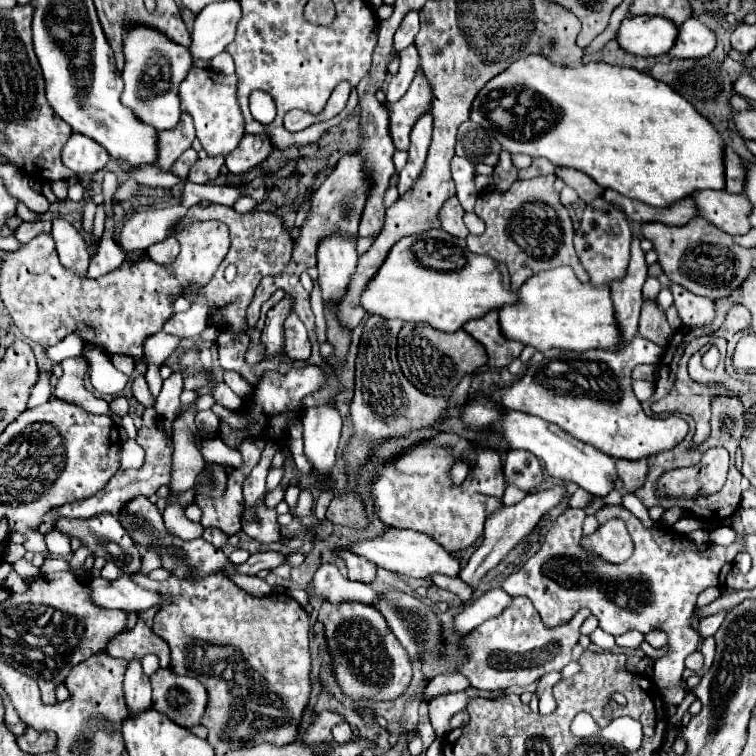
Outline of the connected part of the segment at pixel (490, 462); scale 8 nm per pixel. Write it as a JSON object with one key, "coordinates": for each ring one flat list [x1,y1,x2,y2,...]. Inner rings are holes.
{"coordinates":[[439,431,433,439,421,441,413,447,409,447,405,453,395,455,391,461,385,461,377,475,373,477,369,491,373,499,373,511,377,517,391,527,401,527,401,529,413,529,419,533,429,535,435,539,439,545,443,545,449,553,463,551,471,547,481,535,483,535,483,525,485,519,499,511,503,507,503,493,505,493,505,475,503,475,503,465,501,465,501,453,489,447,475,447,469,439,449,433,449,431],[457,461,467,461,469,463,469,475,461,485,455,485,451,479,451,467]]}

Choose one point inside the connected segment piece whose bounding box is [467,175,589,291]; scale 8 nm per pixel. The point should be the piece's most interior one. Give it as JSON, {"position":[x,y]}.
{"position":[528,229]}

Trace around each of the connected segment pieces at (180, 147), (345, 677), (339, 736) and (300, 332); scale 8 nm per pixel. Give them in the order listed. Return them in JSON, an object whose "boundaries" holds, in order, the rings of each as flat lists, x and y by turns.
{"boundaries":[[[181,115,181,121,171,131,163,131,157,137,157,169,171,171,171,165,181,157,183,151,191,147,195,139,193,119,189,115]],[[323,603,317,617,325,625,327,651,333,661,333,675,343,695,353,701,393,701,401,697,411,685,411,663,401,643,391,635,385,619,363,603,345,603,343,607,331,607]],[[341,723,337,727,333,727,333,737,337,743,347,743,351,741,355,735,353,735,353,729,349,727,349,723]],[[294,318,294,324,290,324,290,328,286,328,285,339,287,339,287,355,291,359,303,359,307,361,311,355,311,343,309,343,308,332,300,320]]]}

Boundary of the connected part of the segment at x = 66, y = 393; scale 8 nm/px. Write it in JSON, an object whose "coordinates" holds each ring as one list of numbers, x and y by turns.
{"coordinates":[[83,355,61,361,61,367,63,367,63,377,59,379,59,383,55,387,55,397,69,401,69,403,75,403,75,405,87,409,89,413,109,415,113,419,116,418,116,421,121,418,113,414,107,401,97,399,93,393,89,393,83,387,83,377,89,369,89,361]]}

